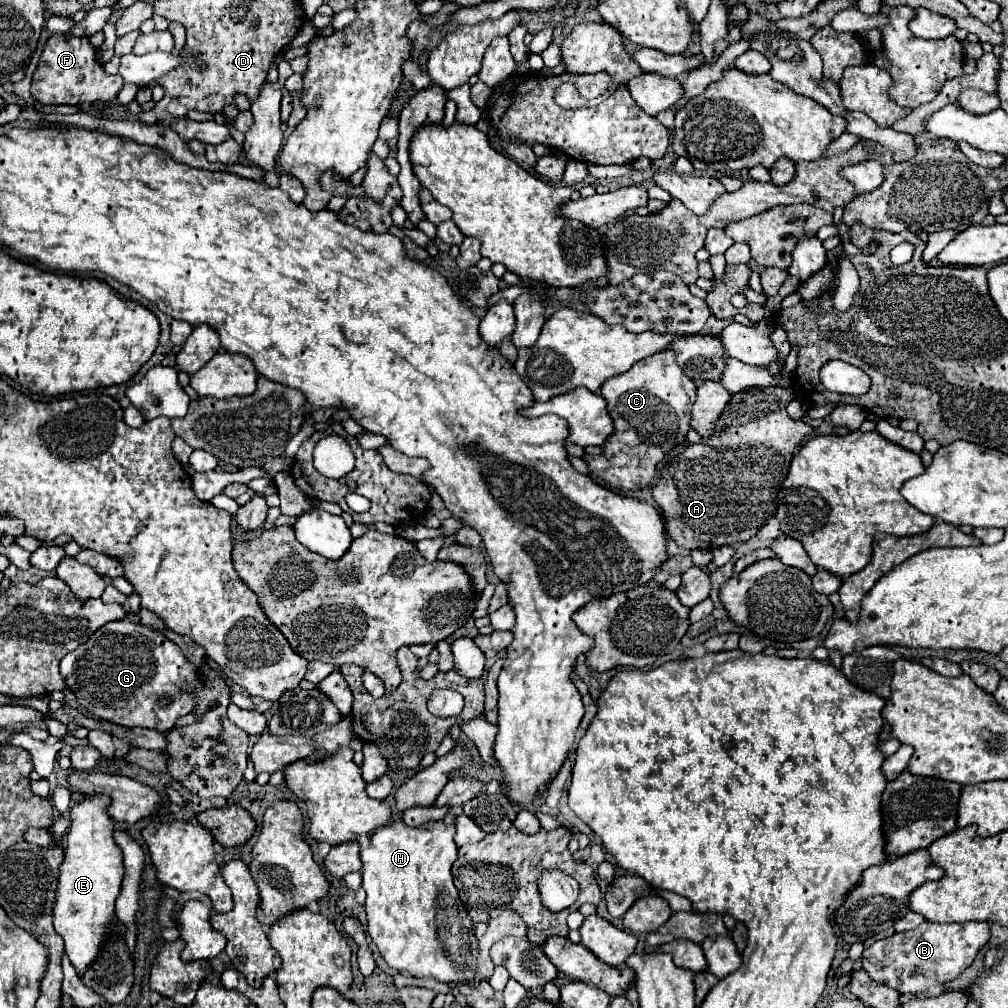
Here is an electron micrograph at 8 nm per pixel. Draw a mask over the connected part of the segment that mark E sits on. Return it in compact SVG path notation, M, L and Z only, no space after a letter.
M85 797L71 807L71 831L53 907L55 931L63 937L65 953L77 967L77 973L83 973L99 953L103 937L115 919L115 899L125 873L121 851L113 839L113 821L105 811L107 805L109 799L105 797Z

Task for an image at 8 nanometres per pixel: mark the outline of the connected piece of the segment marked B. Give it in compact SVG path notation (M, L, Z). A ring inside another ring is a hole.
M925 921L911 931L895 933L867 947L863 951L863 969L871 979L889 985L901 995L925 995L929 987L943 985L961 975L975 961L989 937L991 925L985 921L967 921L963 925Z

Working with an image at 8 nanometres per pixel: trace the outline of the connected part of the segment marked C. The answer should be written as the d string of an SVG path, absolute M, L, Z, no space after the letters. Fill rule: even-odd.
M667 349L603 383L601 397L607 401L607 413L615 423L615 431L601 445L601 455L583 455L593 477L621 491L639 491L653 485L657 465L665 459L665 453L685 443L691 429L693 401L685 391L687 379L690 378L675 361L675 351Z

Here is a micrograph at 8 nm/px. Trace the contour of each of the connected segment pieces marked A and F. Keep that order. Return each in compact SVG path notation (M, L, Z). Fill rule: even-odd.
M755 387L755 391L741 391L733 395L723 419L719 419L721 433L705 437L699 445L687 445L687 449L677 457L677 461L663 463L657 483L651 487L655 503L661 507L665 517L665 527L669 537L681 549L715 549L723 545L739 545L749 541L775 513L777 495L789 475L789 465L797 449L813 435L813 427L791 419L787 415L787 405L793 401L795 391L783 387Z
M53 33L41 53L39 65L33 73L31 95L43 105L81 105L103 101L109 103L123 87L121 75L109 75L97 59L97 51L87 37L67 37L65 33Z

